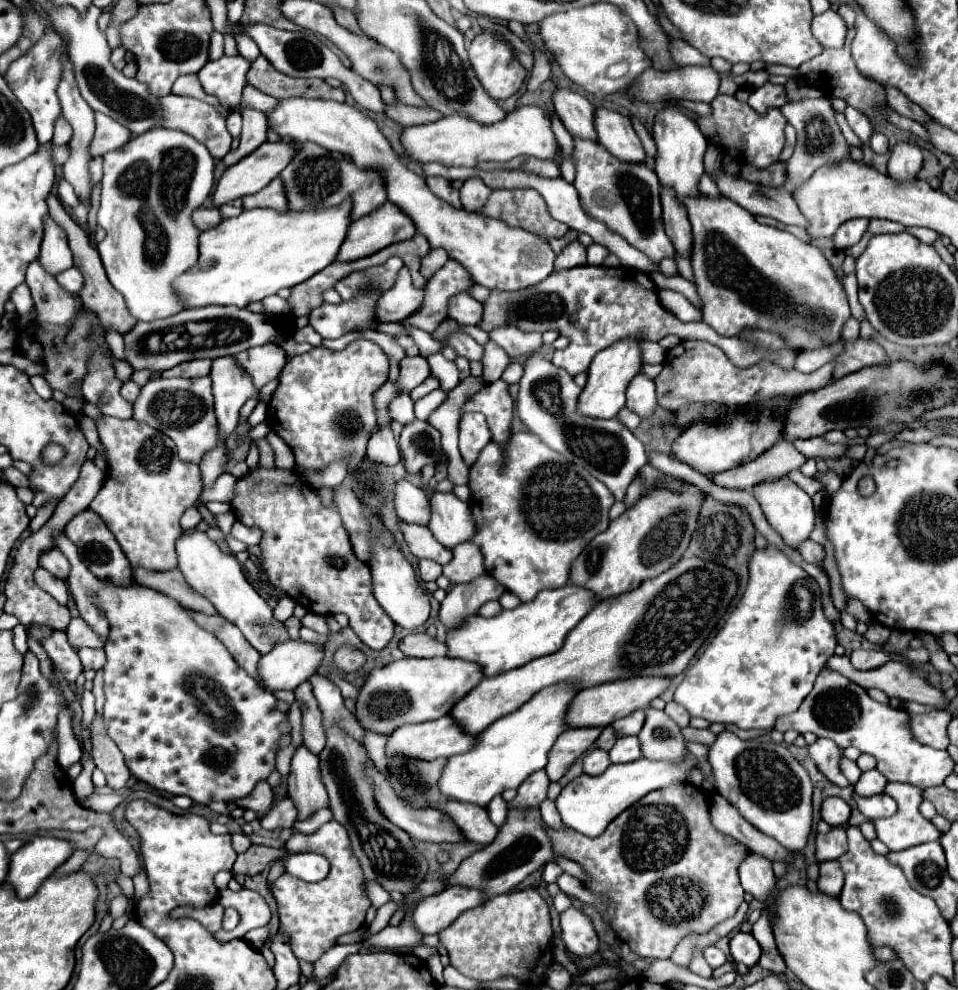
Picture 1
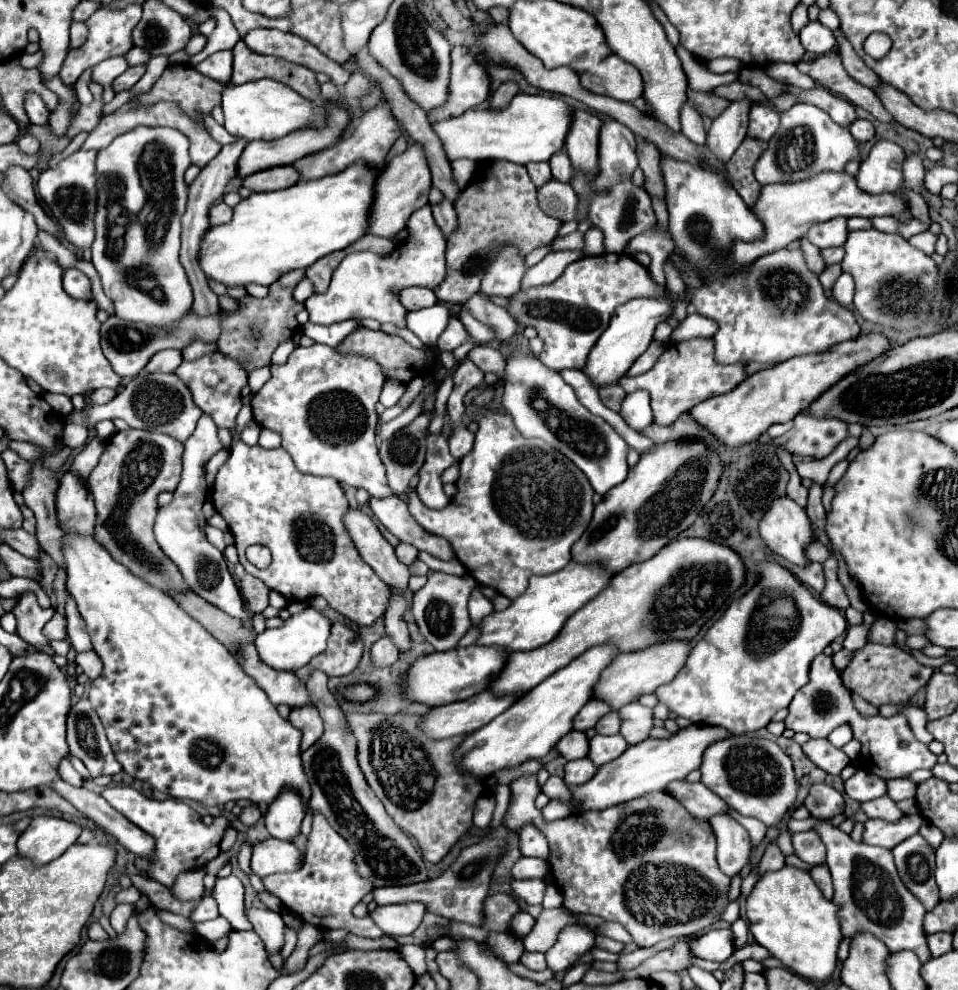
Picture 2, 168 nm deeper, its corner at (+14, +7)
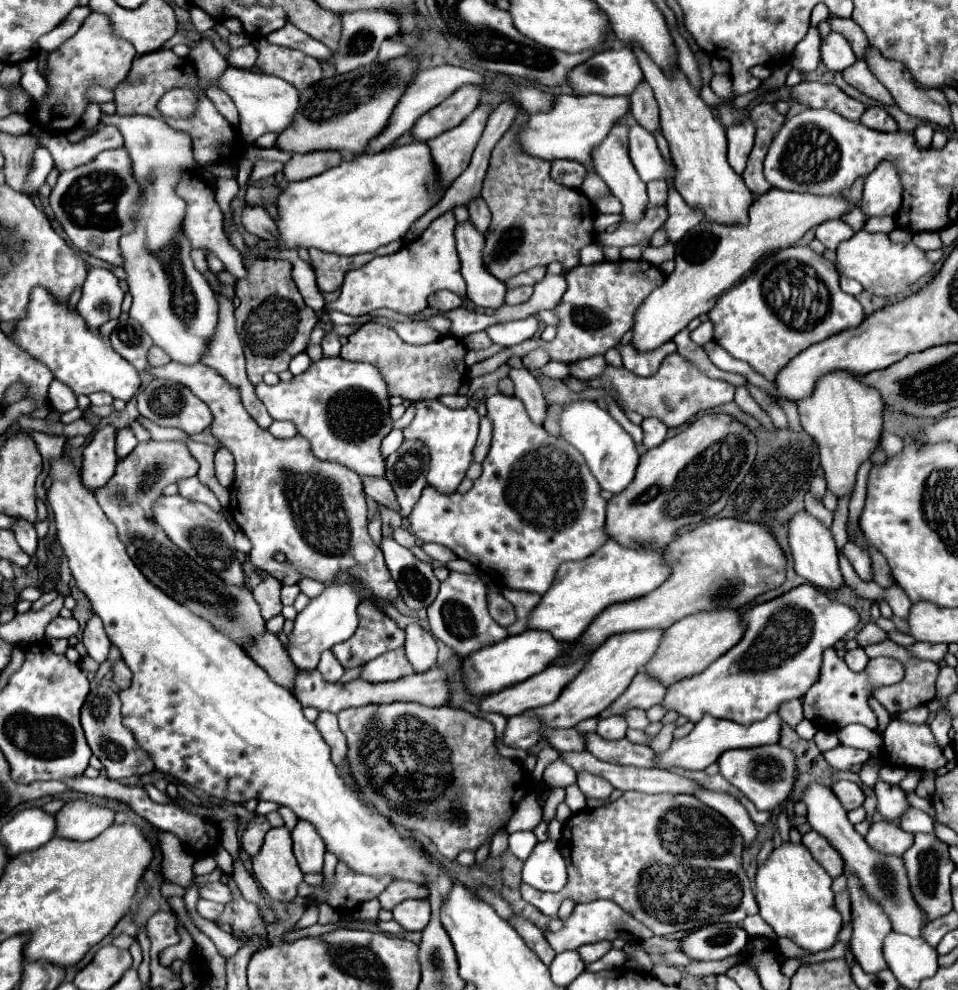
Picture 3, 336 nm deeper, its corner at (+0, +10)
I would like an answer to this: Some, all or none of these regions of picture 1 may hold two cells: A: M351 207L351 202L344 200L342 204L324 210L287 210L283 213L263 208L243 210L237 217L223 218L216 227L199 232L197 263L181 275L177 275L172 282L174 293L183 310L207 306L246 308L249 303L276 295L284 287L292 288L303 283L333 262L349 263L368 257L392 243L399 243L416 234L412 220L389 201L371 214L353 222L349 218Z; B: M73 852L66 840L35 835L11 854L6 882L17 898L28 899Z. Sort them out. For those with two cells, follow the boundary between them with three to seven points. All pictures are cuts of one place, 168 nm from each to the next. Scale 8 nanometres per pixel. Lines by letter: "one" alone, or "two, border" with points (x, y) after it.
A: two, border (350, 221), (334, 257), (335, 261)
B: one

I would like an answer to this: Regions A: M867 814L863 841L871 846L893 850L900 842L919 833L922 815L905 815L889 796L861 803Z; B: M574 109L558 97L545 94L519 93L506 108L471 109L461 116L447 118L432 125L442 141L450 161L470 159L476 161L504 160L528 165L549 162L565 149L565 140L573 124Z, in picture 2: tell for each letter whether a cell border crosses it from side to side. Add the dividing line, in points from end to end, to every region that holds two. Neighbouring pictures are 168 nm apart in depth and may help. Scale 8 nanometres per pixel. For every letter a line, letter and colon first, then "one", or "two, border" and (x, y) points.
A: two, border (905, 815), (896, 822), (878, 818), (868, 819)
B: one

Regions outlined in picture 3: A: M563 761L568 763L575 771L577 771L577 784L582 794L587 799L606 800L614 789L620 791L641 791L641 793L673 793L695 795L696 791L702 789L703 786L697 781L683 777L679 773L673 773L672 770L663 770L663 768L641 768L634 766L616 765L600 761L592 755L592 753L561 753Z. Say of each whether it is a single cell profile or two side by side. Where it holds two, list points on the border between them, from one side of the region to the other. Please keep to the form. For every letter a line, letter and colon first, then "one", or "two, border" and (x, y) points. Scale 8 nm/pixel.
A: two, border (577, 772), (587, 770), (594, 774), (599, 774), (614, 788)

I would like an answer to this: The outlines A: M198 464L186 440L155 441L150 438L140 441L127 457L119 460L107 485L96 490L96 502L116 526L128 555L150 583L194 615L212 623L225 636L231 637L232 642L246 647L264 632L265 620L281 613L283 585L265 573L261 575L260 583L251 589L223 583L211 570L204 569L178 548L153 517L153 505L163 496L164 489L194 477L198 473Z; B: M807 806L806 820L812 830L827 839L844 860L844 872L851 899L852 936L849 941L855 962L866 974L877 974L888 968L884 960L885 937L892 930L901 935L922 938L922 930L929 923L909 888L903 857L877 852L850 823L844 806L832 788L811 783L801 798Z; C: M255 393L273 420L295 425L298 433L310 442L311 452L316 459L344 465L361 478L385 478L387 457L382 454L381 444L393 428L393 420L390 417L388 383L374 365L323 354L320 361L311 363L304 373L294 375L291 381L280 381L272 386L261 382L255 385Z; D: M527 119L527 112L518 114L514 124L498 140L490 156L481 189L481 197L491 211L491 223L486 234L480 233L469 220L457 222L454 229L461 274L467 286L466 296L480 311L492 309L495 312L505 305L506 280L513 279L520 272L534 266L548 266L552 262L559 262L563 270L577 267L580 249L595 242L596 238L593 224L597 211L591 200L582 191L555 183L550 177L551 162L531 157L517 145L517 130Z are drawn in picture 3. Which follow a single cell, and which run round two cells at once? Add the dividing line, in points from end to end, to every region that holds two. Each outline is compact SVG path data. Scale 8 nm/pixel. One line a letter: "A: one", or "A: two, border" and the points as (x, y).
A: two, border (251, 589), (253, 599), (265, 619)
B: two, border (845, 872), (853, 874), (859, 880), (864, 891), (883, 910), (893, 929)
C: one
D: two, border (484, 234), (481, 250), (482, 264), (504, 284)

